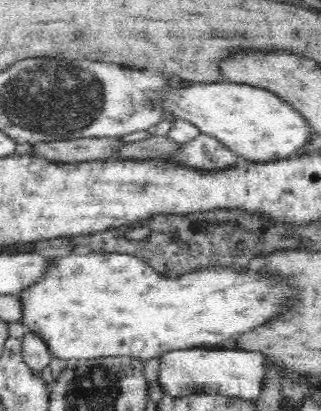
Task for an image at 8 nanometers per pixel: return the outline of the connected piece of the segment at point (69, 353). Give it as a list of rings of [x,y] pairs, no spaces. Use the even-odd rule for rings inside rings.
[[[104,253],[104,255],[86,255],[86,257],[58,257],[54,259],[52,263],[47,265],[45,276],[42,276],[35,284],[32,284],[29,288],[23,289],[19,294],[20,300],[22,300],[22,313],[21,321],[27,331],[39,335],[48,346],[53,357],[58,359],[78,359],[89,360],[96,359],[97,357],[138,357],[142,360],[158,358],[162,354],[175,349],[186,348],[208,348],[210,345],[216,347],[216,343],[224,341],[224,339],[230,339],[234,335],[240,335],[240,333],[246,333],[254,327],[258,327],[260,323],[266,323],[270,319],[274,319],[276,315],[280,315],[284,309],[286,309],[286,301],[292,297],[292,289],[286,281],[276,281],[276,279],[268,279],[268,277],[262,277],[258,273],[248,273],[248,271],[234,271],[234,269],[224,269],[224,267],[210,267],[210,269],[200,269],[200,271],[194,271],[194,273],[188,273],[188,275],[182,275],[182,277],[176,277],[176,279],[168,279],[168,277],[160,277],[152,267],[148,267],[144,261],[128,255],[126,253]]]

